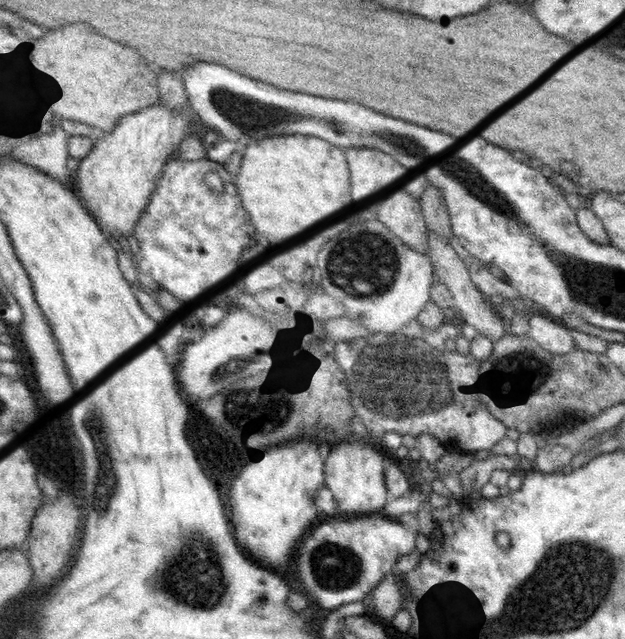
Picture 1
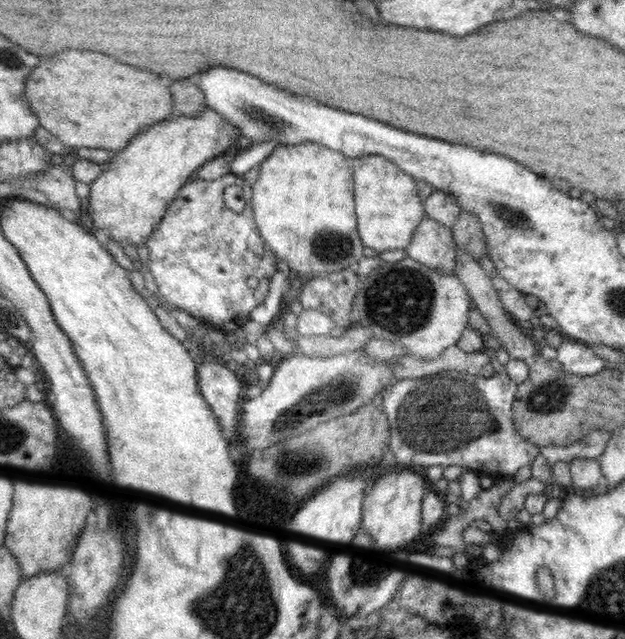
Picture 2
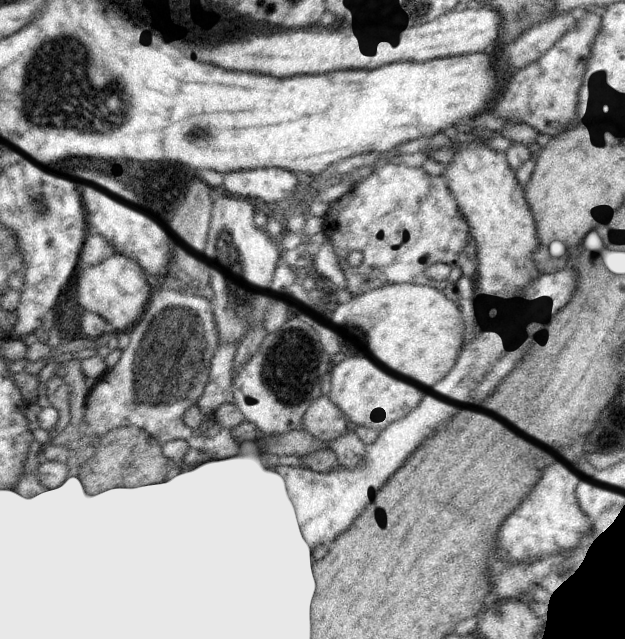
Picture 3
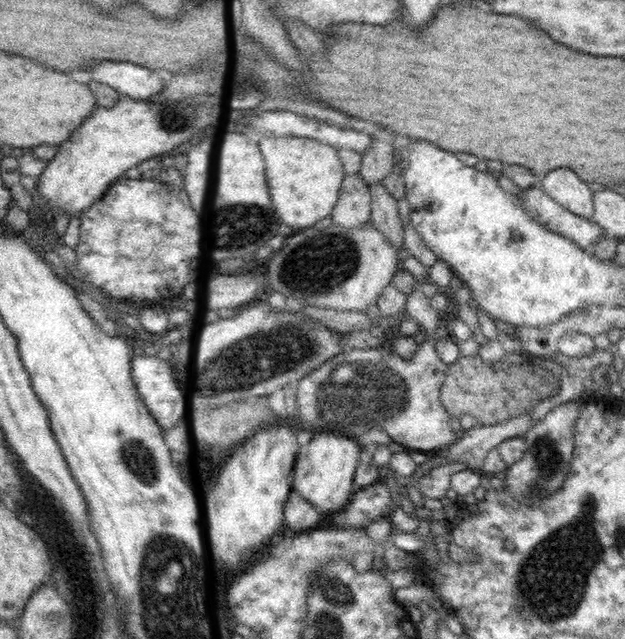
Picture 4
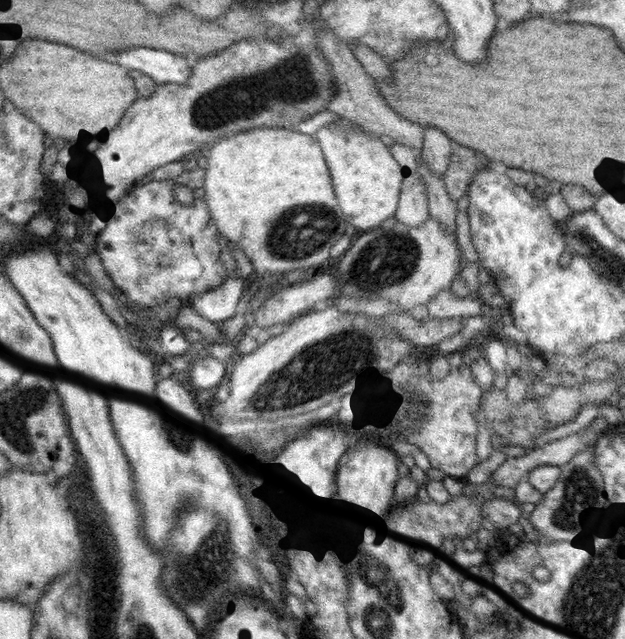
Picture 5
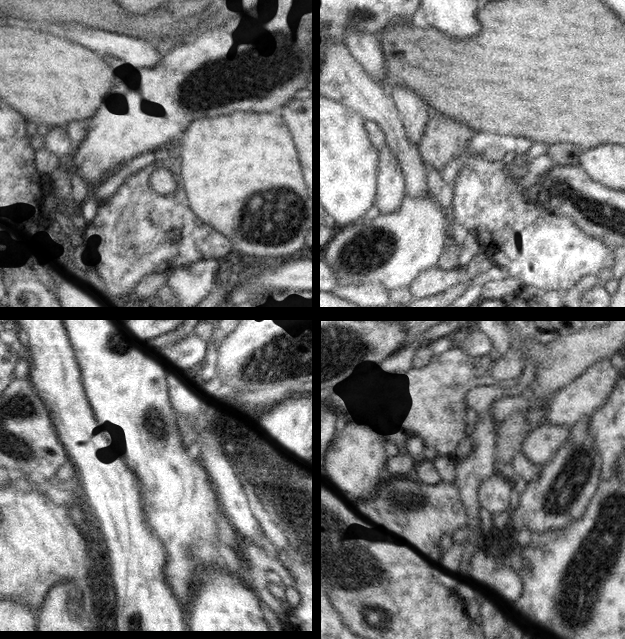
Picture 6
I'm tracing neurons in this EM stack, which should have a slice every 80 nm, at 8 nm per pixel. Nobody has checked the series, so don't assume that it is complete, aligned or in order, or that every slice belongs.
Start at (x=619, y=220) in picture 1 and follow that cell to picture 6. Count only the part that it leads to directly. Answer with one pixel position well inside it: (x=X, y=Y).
(x=610, y=165)

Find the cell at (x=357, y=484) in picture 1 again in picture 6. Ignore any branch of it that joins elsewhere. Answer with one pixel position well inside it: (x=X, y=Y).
(x=354, y=464)

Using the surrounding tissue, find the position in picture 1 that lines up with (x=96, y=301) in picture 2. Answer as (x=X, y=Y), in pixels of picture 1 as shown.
(x=82, y=282)

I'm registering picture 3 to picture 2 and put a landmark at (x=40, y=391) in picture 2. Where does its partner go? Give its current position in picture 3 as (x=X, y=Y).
(x=333, y=18)

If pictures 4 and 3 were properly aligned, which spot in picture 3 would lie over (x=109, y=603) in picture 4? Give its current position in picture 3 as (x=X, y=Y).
(x=98, y=15)

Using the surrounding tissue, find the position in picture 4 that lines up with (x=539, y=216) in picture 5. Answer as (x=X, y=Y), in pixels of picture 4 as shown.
(x=486, y=194)

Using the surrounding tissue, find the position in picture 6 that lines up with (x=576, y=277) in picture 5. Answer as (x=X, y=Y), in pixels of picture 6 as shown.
(x=564, y=226)

